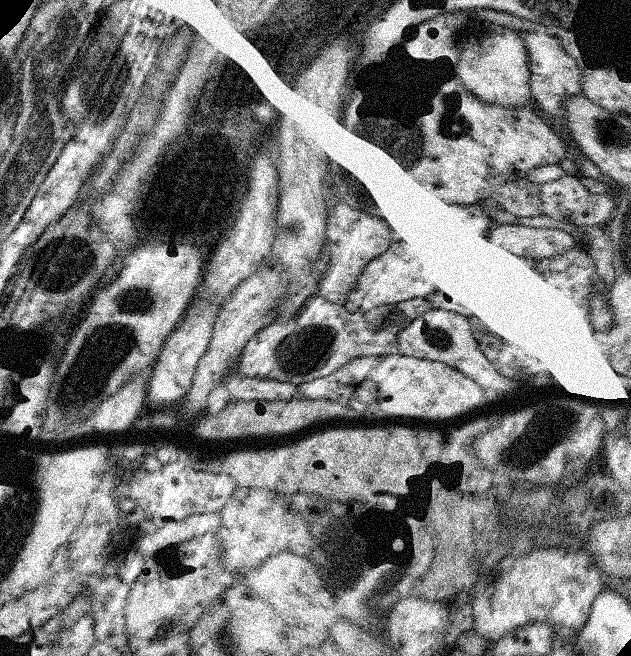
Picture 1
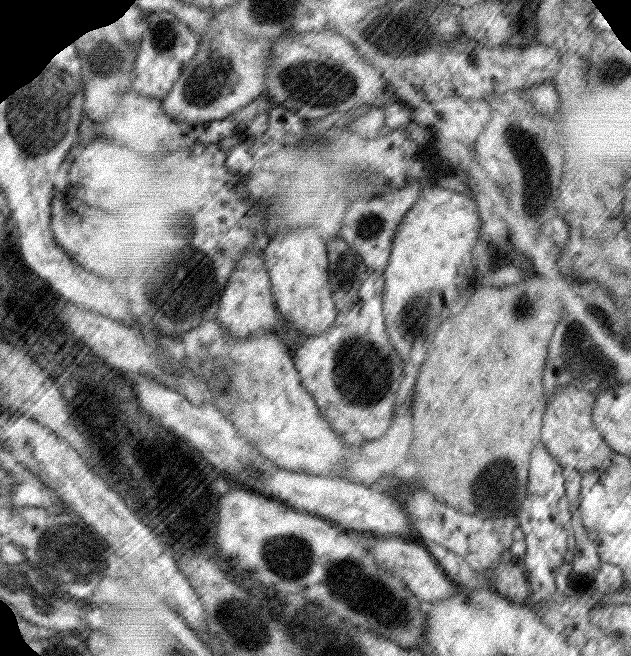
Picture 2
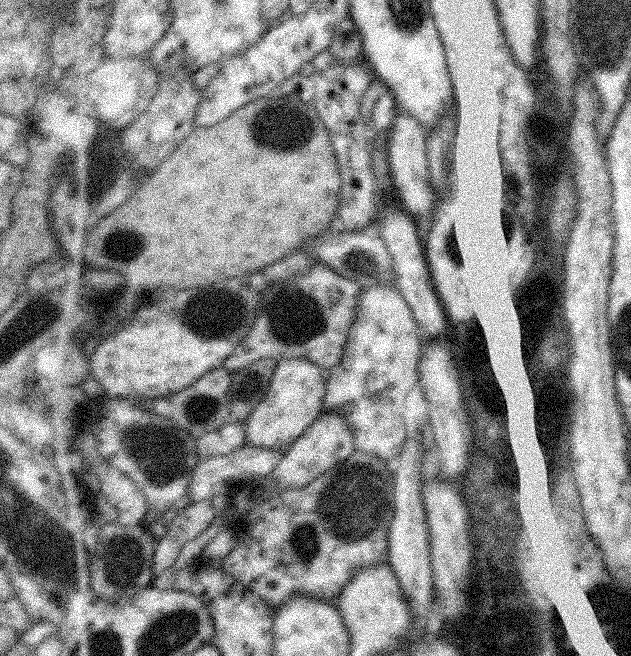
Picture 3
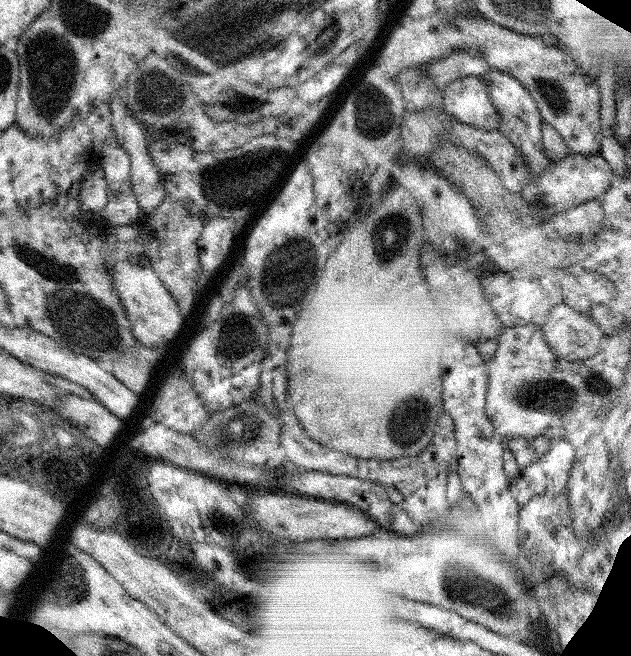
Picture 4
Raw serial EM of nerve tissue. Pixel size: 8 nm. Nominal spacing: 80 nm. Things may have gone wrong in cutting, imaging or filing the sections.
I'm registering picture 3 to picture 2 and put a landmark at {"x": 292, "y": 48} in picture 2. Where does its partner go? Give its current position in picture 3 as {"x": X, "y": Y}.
{"x": 118, "y": 609}

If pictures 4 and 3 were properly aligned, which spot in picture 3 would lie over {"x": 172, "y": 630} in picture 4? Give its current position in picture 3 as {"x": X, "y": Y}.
{"x": 614, "y": 226}

